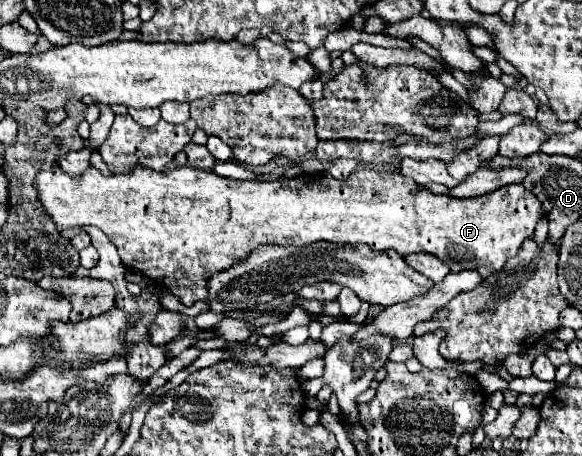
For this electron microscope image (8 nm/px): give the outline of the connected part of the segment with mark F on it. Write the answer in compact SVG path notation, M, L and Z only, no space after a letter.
M56 167L52 171L38 173L36 189L44 211L54 219L58 231L82 225L100 227L118 247L126 269L146 275L154 285L168 289L186 307L206 299L210 275L226 271L226 267L246 259L246 255L250 255L258 245L286 247L310 245L316 241L328 241L334 245L366 243L372 251L394 247L402 257L412 253L430 253L448 263L452 273L478 269L482 277L488 277L494 271L500 271L506 259L520 251L522 241L534 233L538 219L544 217L538 199L522 185L506 185L494 193L458 199L420 189L414 179L406 179L400 171L390 173L374 169L358 169L344 181L334 179L326 171L282 177L278 181L238 181L190 167L166 173L138 167L132 173L110 177L104 177L98 169L90 167L86 175L76 181Z

